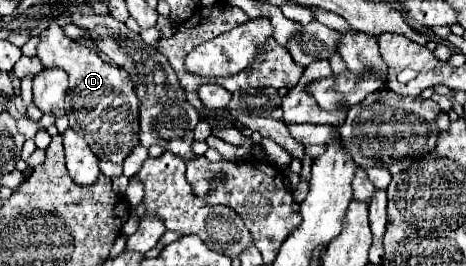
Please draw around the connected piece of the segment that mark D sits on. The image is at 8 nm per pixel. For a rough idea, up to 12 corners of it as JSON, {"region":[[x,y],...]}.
{"region":[[55,22],[45,68],[69,76],[69,126],[121,164],[139,146],[129,74]]}

